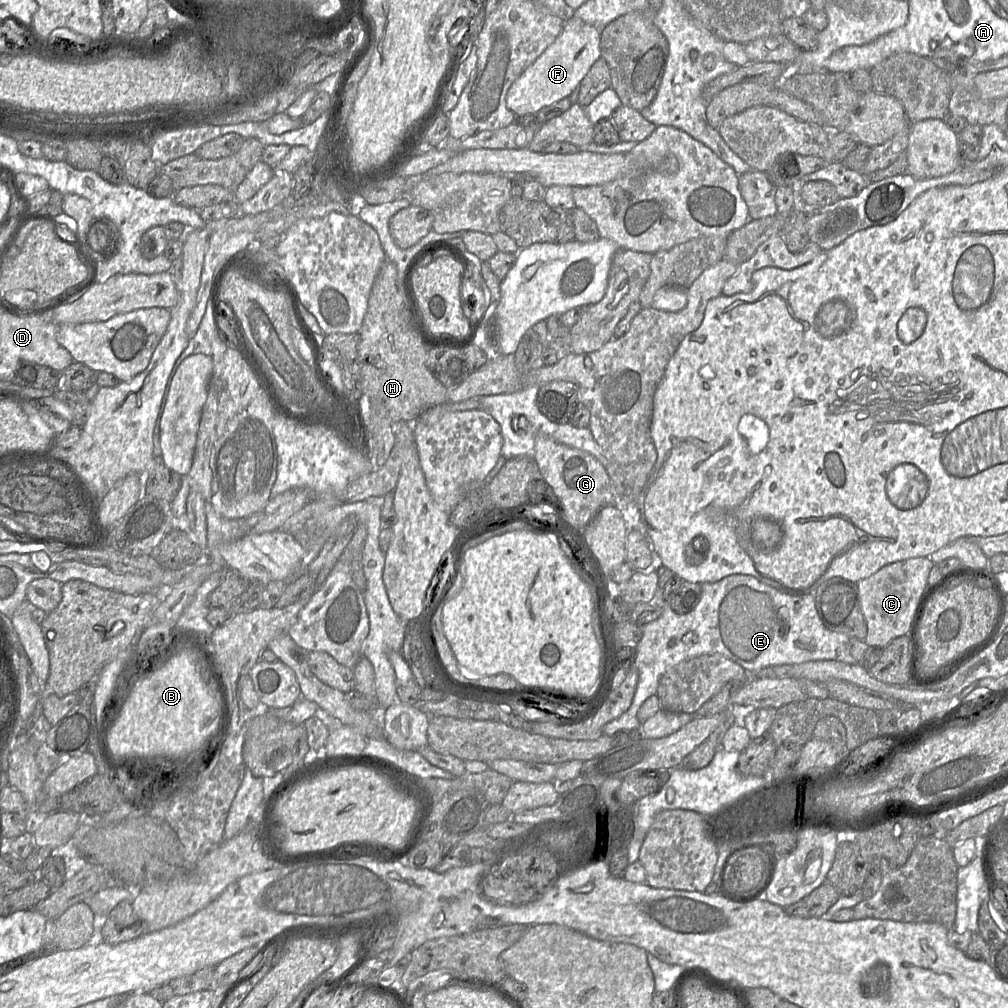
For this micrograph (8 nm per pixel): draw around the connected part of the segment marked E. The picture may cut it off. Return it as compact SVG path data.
M732 574L726 576L725 578L717 581L717 582L704 582L701 584L701 598L697 605L688 613L679 614L675 612L669 605L664 605L662 609L661 615L642 626L642 637L640 641L636 645L636 656L635 656L635 666L638 669L639 678L637 682L637 687L635 690L635 694L632 700L630 707L617 718L609 721L603 727L603 734L612 736L618 731L636 731L640 727L640 721L638 719L637 713L641 704L651 695L656 694L658 683L662 674L668 669L671 668L683 660L687 660L690 658L694 658L700 655L706 654L720 654L736 663L741 665L750 675L757 676L758 673L763 673L765 669L770 668L776 665L783 664L795 664L802 663L807 661L816 661L816 660L836 660L849 664L857 663L853 656L850 654L847 643L849 641L849 637L843 633L834 632L824 627L822 624L819 615L815 606L815 596L810 595L809 593L802 594L788 594L782 591L779 591L771 586L768 586L757 578L751 575L746 574Z

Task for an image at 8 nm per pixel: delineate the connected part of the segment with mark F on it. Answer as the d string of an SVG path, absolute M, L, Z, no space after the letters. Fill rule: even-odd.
M574 15L563 23L554 42L513 82L506 96L507 108L516 116L535 115L541 108L568 98L600 57L600 30Z

